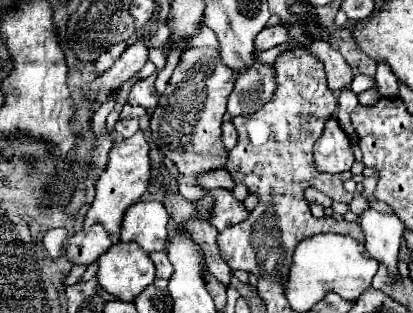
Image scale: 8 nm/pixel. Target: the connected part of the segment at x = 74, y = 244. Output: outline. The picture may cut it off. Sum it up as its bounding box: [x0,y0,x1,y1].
[66,224,112,266]

